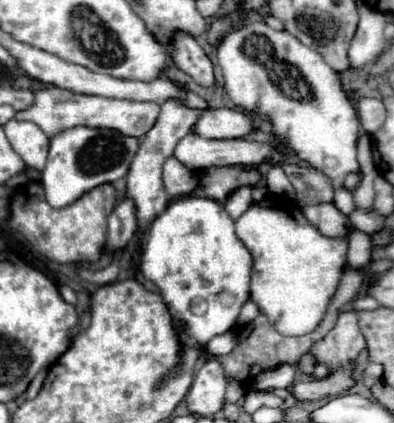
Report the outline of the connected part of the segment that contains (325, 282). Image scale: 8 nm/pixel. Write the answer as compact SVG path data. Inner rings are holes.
M261 200L253 204L235 222L235 230L255 262L251 272L251 300L285 336L303 336L315 330L339 286L347 240L331 240L319 234L291 200Z

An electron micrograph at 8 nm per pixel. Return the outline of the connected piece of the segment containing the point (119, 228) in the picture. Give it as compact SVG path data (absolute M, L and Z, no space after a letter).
M123 198L109 216L109 228L107 228L109 252L125 248L129 240L135 236L137 228L139 226L137 226L137 216L135 216L135 202L131 198Z

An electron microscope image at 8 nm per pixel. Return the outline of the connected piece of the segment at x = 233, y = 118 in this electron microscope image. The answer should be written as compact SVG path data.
M229 108L205 110L195 122L195 134L201 138L241 138L251 132L251 120Z

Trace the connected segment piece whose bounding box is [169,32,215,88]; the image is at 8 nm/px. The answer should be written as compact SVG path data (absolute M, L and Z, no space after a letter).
M179 32L179 36L175 36L175 40L171 42L169 52L171 52L177 68L187 72L197 84L201 84L205 88L211 88L215 84L213 62L209 60L205 50L199 46L199 42L193 36Z

